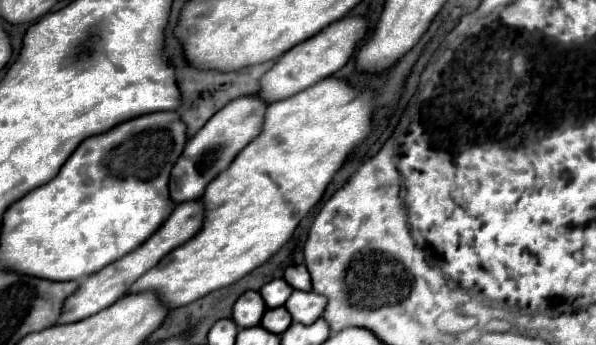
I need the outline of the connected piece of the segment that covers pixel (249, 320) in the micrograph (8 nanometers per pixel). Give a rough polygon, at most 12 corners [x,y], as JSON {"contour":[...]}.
{"contour":[[245,292],[233,308],[239,328],[259,326],[267,306],[259,292]]}

